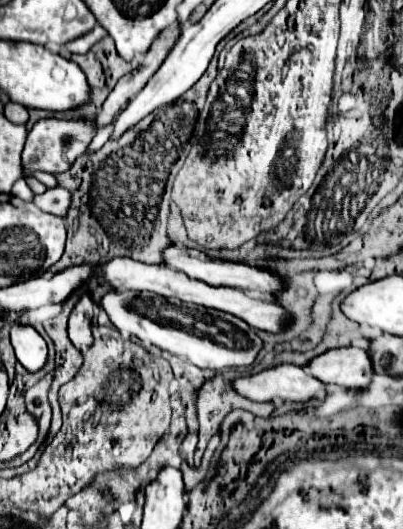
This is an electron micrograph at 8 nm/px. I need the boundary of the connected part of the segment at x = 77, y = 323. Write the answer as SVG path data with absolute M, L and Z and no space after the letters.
M82 295L80 303L74 307L68 321L68 337L78 351L84 351L92 345L92 317L94 317L94 301L88 295Z

